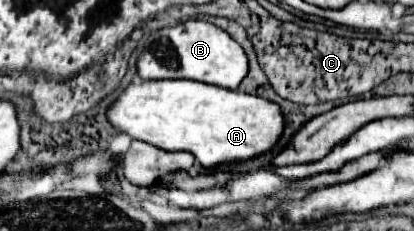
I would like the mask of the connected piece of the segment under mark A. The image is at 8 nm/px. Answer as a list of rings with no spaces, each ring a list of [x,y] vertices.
[[[133,80],[123,94],[105,112],[109,124],[133,140],[143,140],[167,152],[191,152],[201,166],[211,168],[235,160],[249,160],[269,150],[283,132],[283,114],[277,104],[243,92],[225,90],[219,86],[195,80]]]

